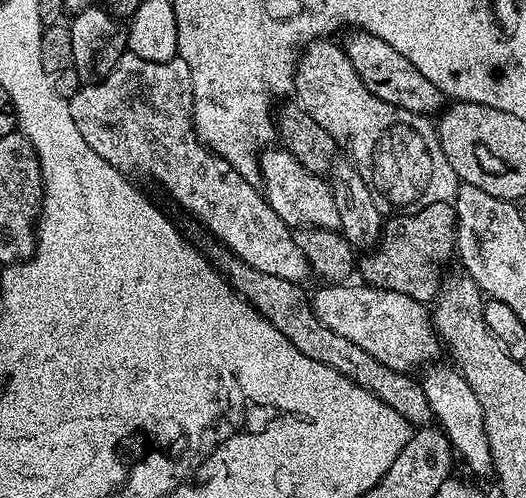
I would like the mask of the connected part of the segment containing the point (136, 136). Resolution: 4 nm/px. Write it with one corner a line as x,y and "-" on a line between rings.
126,52
118,60
118,64
112,69
106,77
100,79
99,82
81,85
80,89
68,99
68,107
70,108
70,116
74,116
74,124
78,124
78,132
82,132
82,137
86,139
86,144
90,144
90,148
94,148
94,152
98,152
98,156
102,156
102,160
106,160
110,164
114,164
114,168
118,168
125,176
136,176
132,174
145,174
148,178
153,178
158,185
164,186
164,190
185,210
188,214
193,214
210,233
213,234
215,241
219,245
224,246
236,258
242,259
246,264
250,264
250,268
258,268
260,272
270,272
274,276
282,276
282,280
290,280
291,282
303,283
304,277
309,277
308,261
302,252
302,248
298,248
298,244
294,244
294,236
292,235
293,227
288,226
278,216
278,212
274,212
274,208
270,208
270,204
265,200
263,193
259,189
256,190
251,186
249,179
245,175
239,174
233,170
232,166
225,158
218,154
213,154
196,134
192,128
192,81
190,80
190,68
186,68
186,60
182,60
179,56
166,60
165,62
155,62
154,60
146,60
137,54

